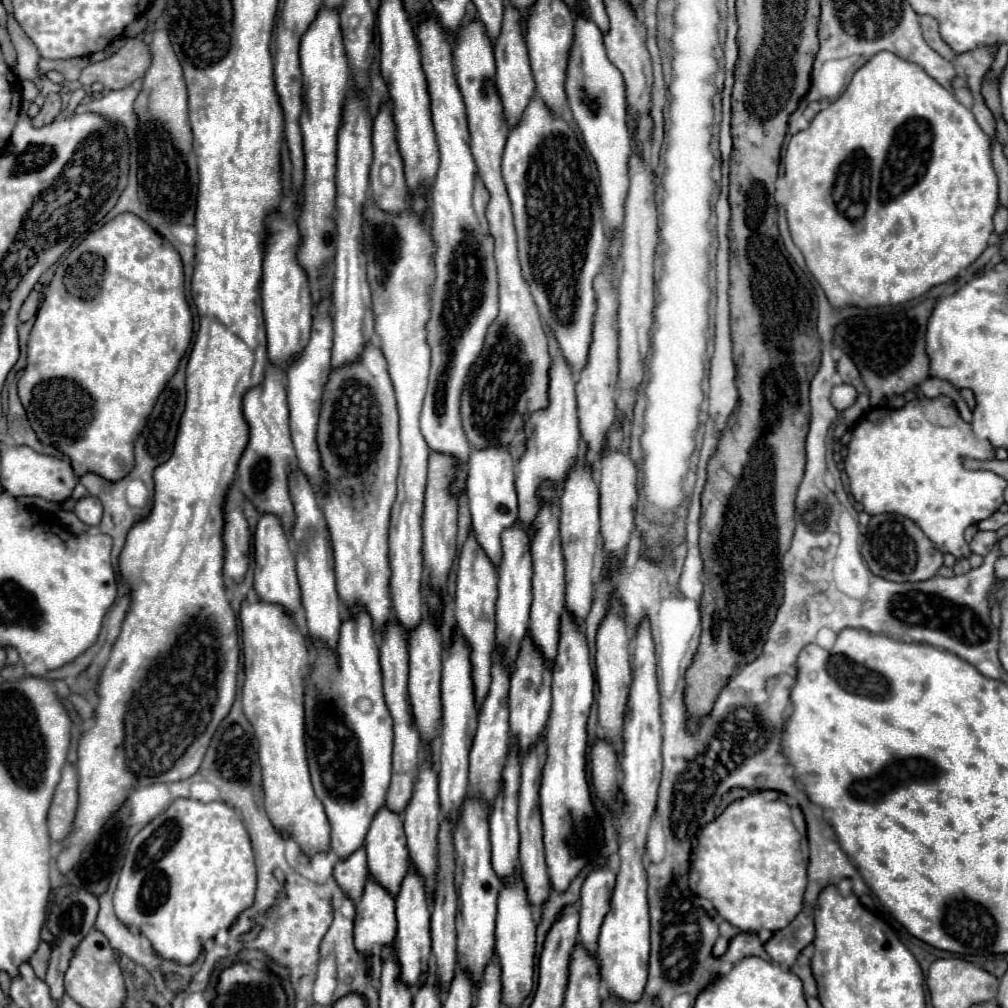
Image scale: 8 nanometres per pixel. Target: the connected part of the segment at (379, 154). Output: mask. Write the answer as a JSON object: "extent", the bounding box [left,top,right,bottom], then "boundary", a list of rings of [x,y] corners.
{"extent":[370,103,406,213],"boundary":[[[382,103],[376,119],[374,119],[374,133],[372,133],[372,147],[374,147],[374,161],[370,167],[370,183],[372,183],[372,197],[376,205],[390,213],[400,213],[406,207],[406,179],[404,179],[404,161],[398,151],[396,141],[396,123],[392,121],[392,109],[388,103]]]}

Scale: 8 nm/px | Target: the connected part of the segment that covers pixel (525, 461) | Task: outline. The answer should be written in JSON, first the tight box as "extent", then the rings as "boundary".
{"extent":[516,327,580,533],"boundary":[[[546,327],[548,335],[548,351],[552,357],[552,365],[548,371],[550,385],[548,385],[548,405],[544,409],[538,409],[524,421],[524,453],[518,459],[516,467],[516,491],[518,491],[518,509],[520,509],[520,523],[528,529],[528,533],[534,533],[534,519],[540,509],[540,501],[536,499],[536,489],[542,481],[550,479],[560,483],[568,469],[572,467],[576,455],[580,453],[580,427],[576,425],[576,377],[572,375],[572,369],[568,369],[568,361],[560,357],[560,347],[556,345],[556,337],[552,337],[552,331]]]}

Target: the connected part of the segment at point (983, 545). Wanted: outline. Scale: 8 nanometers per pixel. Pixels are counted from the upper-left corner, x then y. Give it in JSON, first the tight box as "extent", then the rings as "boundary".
{"extent":[970,531,998,555],"boundary":[[[978,531],[970,543],[970,549],[972,549],[972,553],[984,555],[984,553],[990,553],[996,543],[998,543],[996,531]]]}

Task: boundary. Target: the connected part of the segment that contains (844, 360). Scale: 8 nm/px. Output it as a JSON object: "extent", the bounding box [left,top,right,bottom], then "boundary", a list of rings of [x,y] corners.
{"extent":[838,355,860,383],"boundary":[[[848,355],[840,357],[840,361],[838,361],[838,373],[840,373],[840,377],[842,377],[844,383],[850,383],[850,381],[854,381],[854,379],[860,377],[860,371],[856,369],[854,361]]]}

